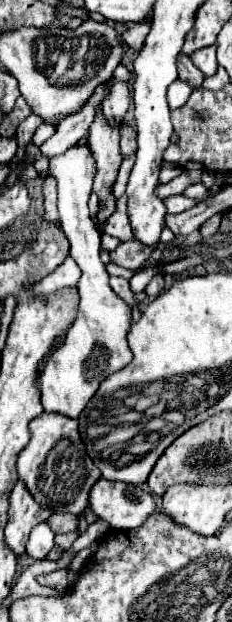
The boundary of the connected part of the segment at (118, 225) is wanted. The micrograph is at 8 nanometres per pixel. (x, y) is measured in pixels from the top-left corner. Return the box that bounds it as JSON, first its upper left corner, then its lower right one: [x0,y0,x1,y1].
[104,197,134,243]

